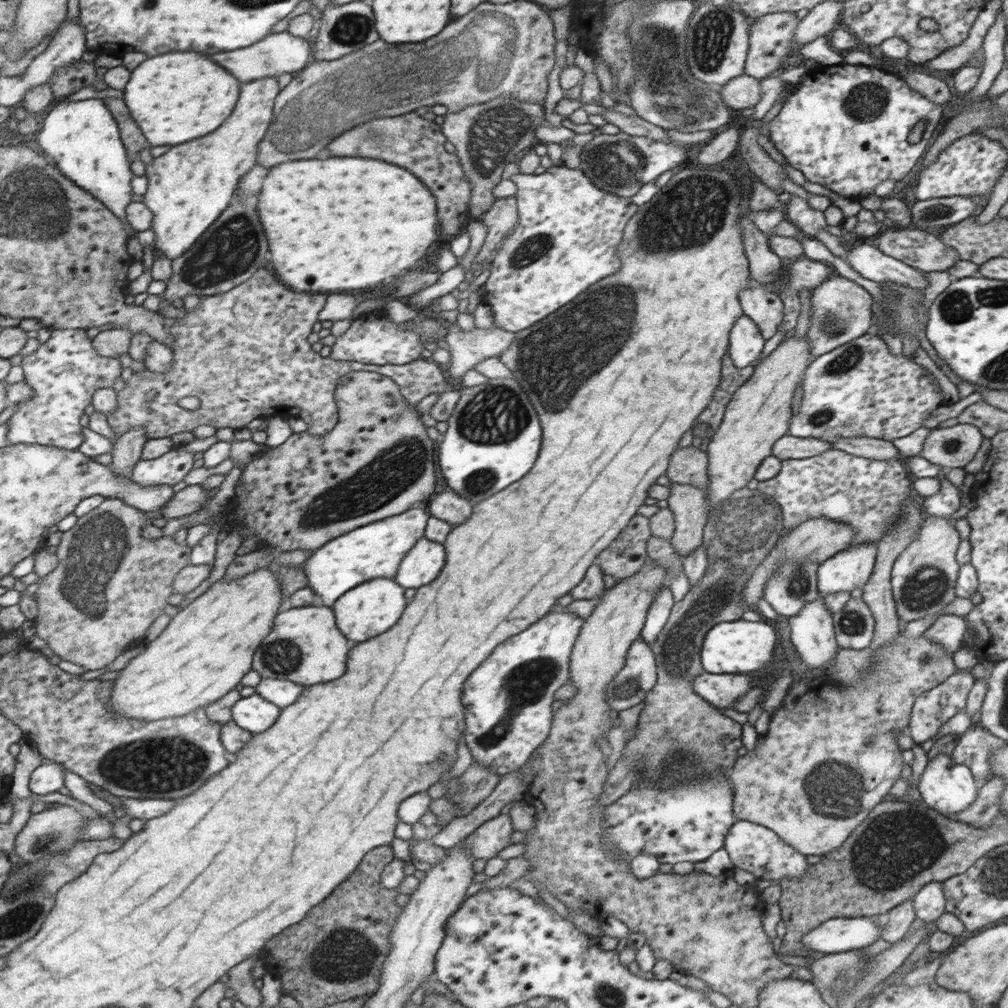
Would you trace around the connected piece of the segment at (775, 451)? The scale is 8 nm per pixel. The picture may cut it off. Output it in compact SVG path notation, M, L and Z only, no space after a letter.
M781 436L772 447L772 455L780 461L787 459L809 458L832 448L830 442L816 438Z

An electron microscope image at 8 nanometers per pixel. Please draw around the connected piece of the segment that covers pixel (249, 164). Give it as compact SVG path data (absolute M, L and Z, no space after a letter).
M276 77L263 78L241 86L240 99L229 120L217 132L201 140L171 147L146 165L148 190L144 203L153 211L155 247L171 260L184 255L224 214L237 194L238 185L257 166L257 146L265 134L281 131L273 120L273 106L281 92Z

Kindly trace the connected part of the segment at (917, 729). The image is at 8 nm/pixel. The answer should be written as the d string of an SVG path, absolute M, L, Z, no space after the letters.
M968 670L957 672L917 696L906 728L909 738L920 744L934 736L941 724L964 708L974 679Z

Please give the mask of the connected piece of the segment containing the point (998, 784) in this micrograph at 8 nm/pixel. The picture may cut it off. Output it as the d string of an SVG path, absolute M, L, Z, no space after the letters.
M1001 777L989 778L981 785L980 796L976 797L965 812L955 814L954 819L975 828L986 827L999 812L999 802L1004 785L1005 782Z

